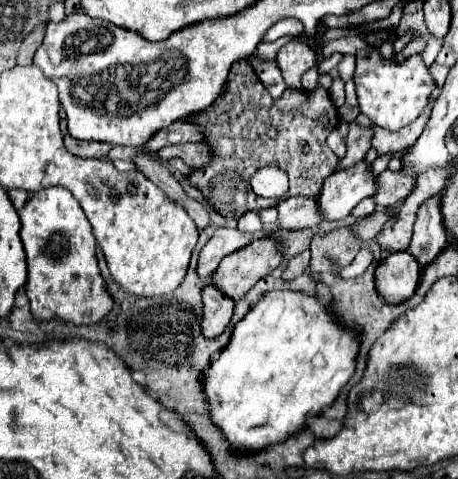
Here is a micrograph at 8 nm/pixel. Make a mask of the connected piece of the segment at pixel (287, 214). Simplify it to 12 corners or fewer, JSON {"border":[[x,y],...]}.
{"border":[[317,196],[277,204],[279,228],[313,228],[323,220]]}

